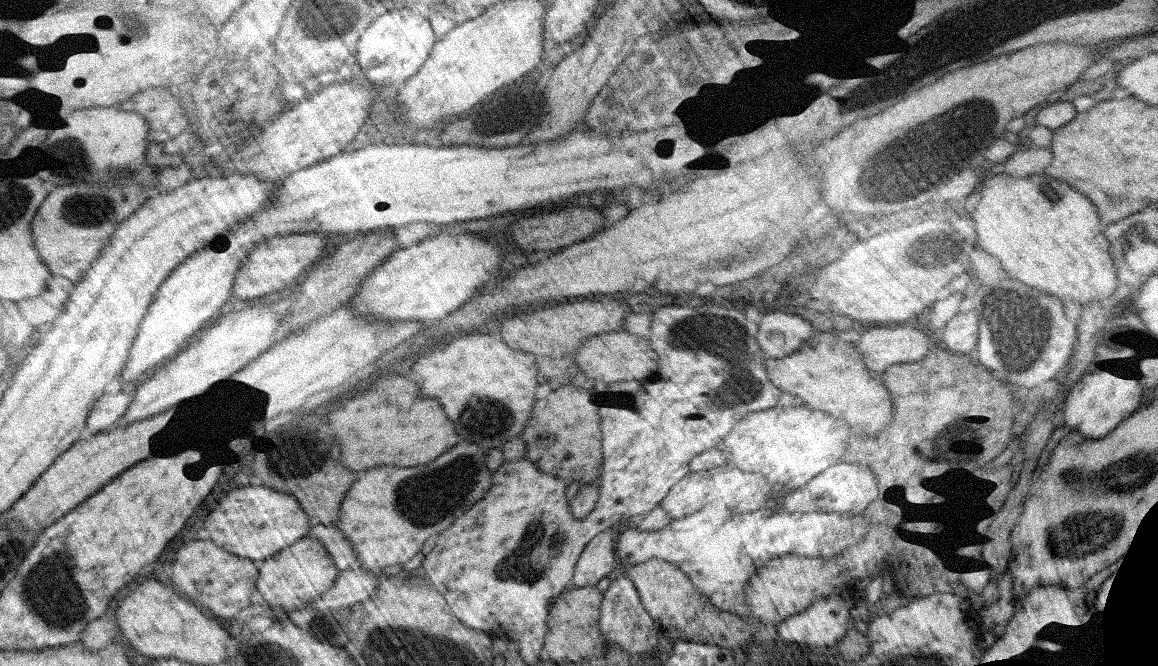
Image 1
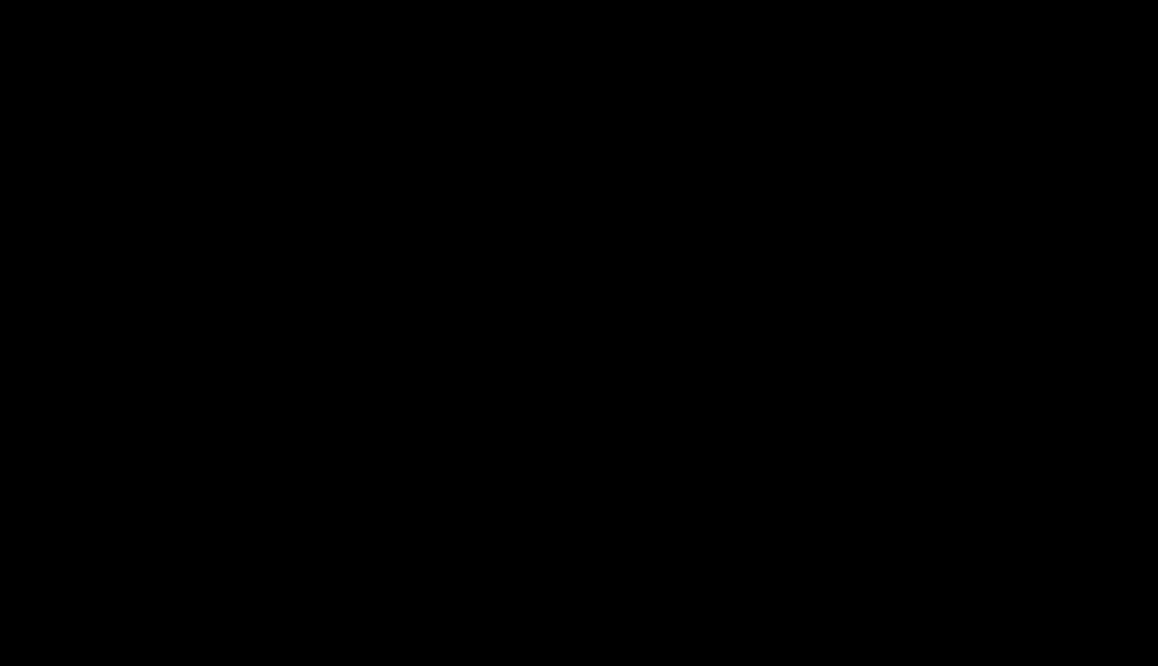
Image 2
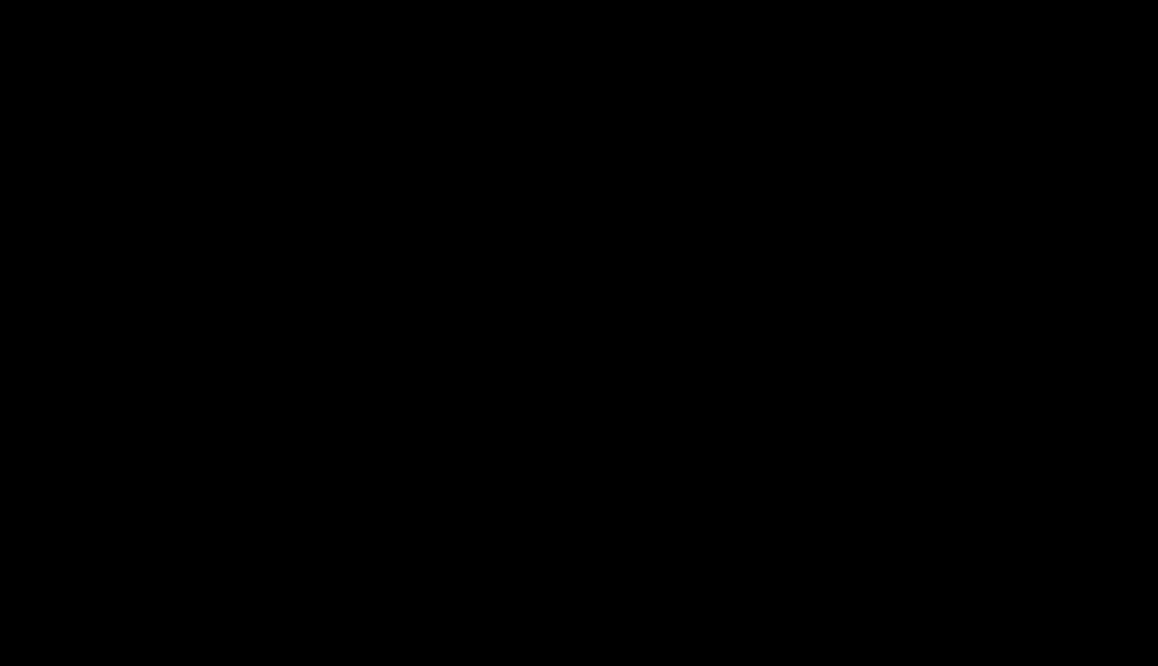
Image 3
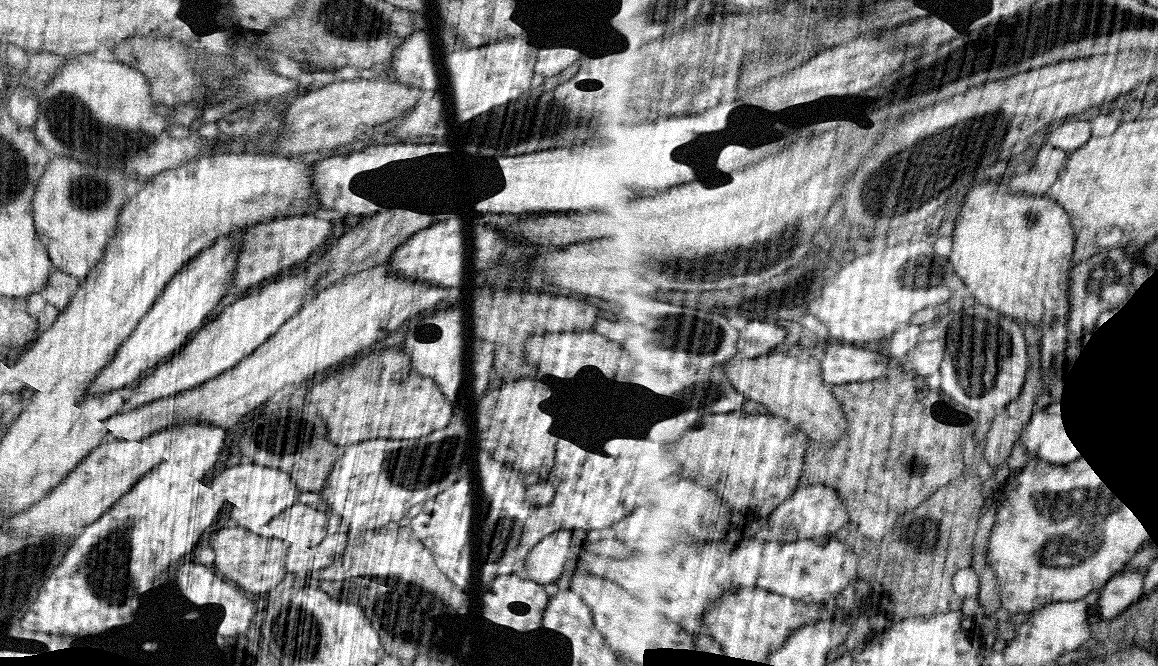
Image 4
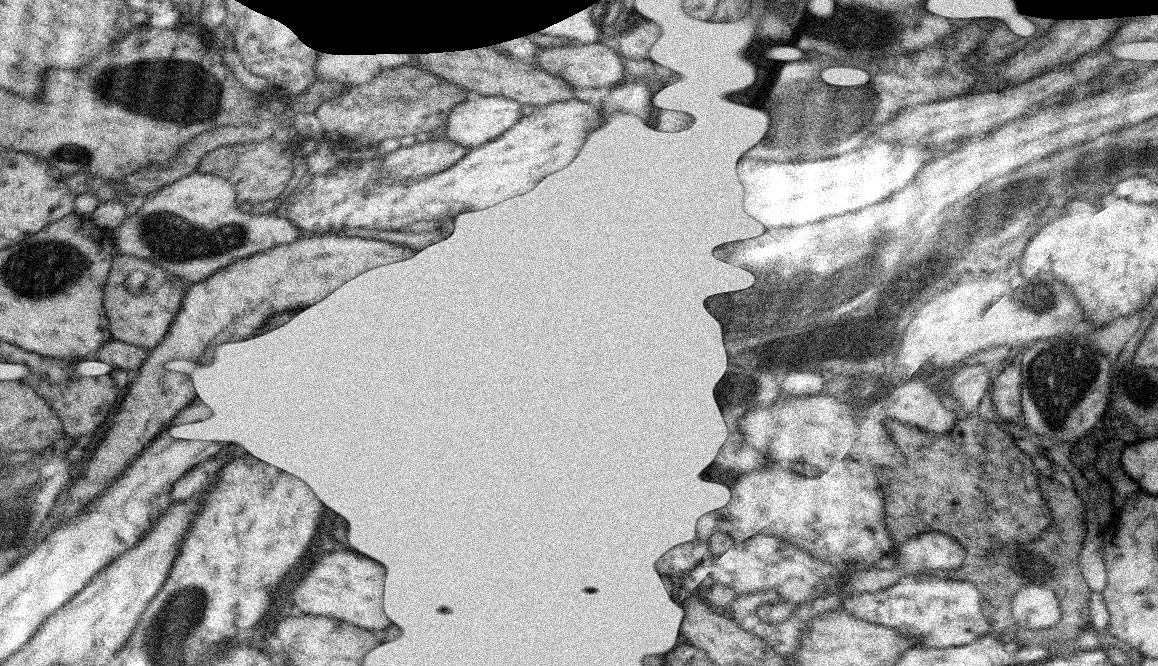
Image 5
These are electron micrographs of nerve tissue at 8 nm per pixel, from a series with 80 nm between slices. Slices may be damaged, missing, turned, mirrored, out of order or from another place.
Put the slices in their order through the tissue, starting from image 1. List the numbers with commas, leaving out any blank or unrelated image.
1, 4, 5

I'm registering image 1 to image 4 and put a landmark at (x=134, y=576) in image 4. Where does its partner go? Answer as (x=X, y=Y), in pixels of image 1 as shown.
(x=83, y=588)

